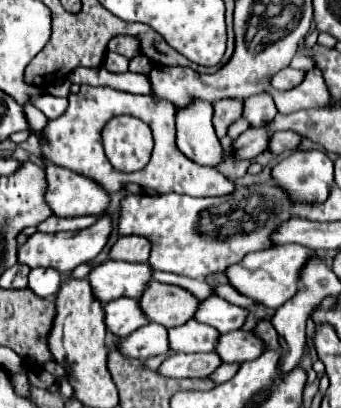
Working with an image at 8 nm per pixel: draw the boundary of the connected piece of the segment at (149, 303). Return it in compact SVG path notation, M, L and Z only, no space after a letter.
M151 281L141 297L141 309L149 321L161 323L167 329L193 319L199 299L183 287Z

